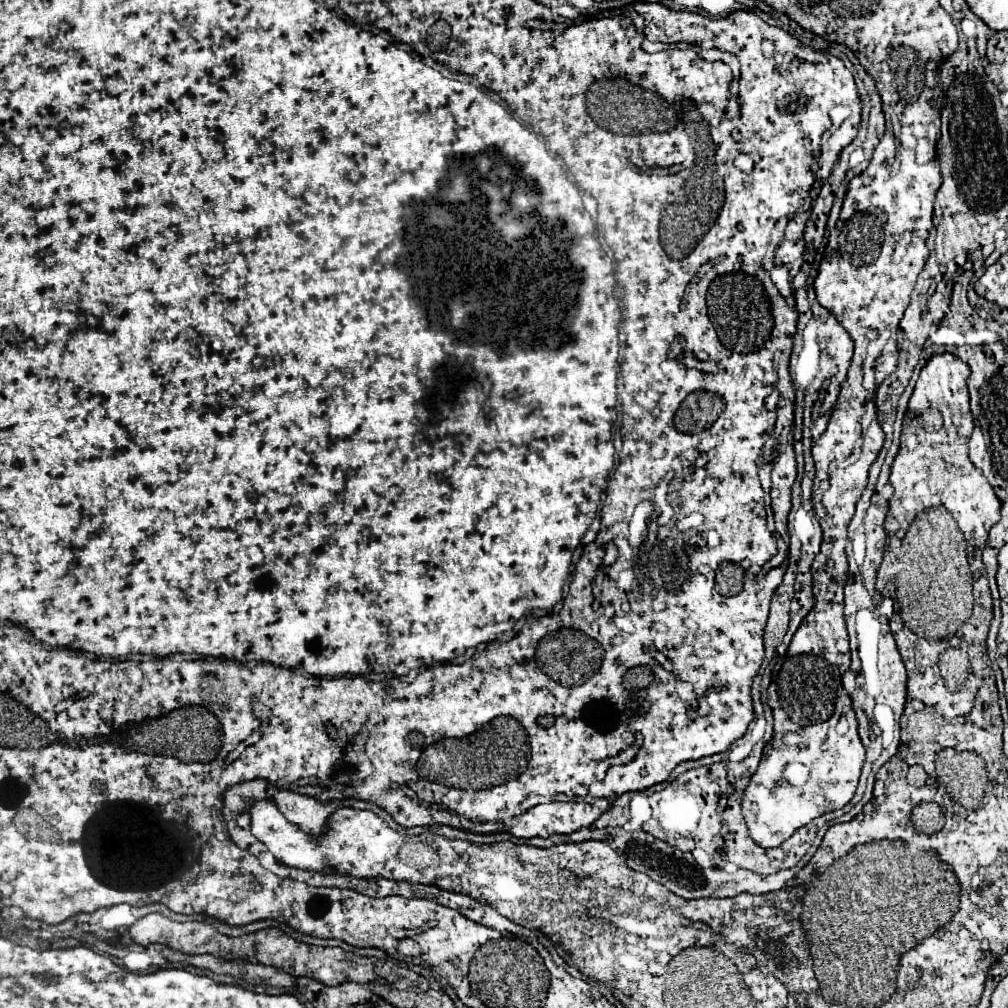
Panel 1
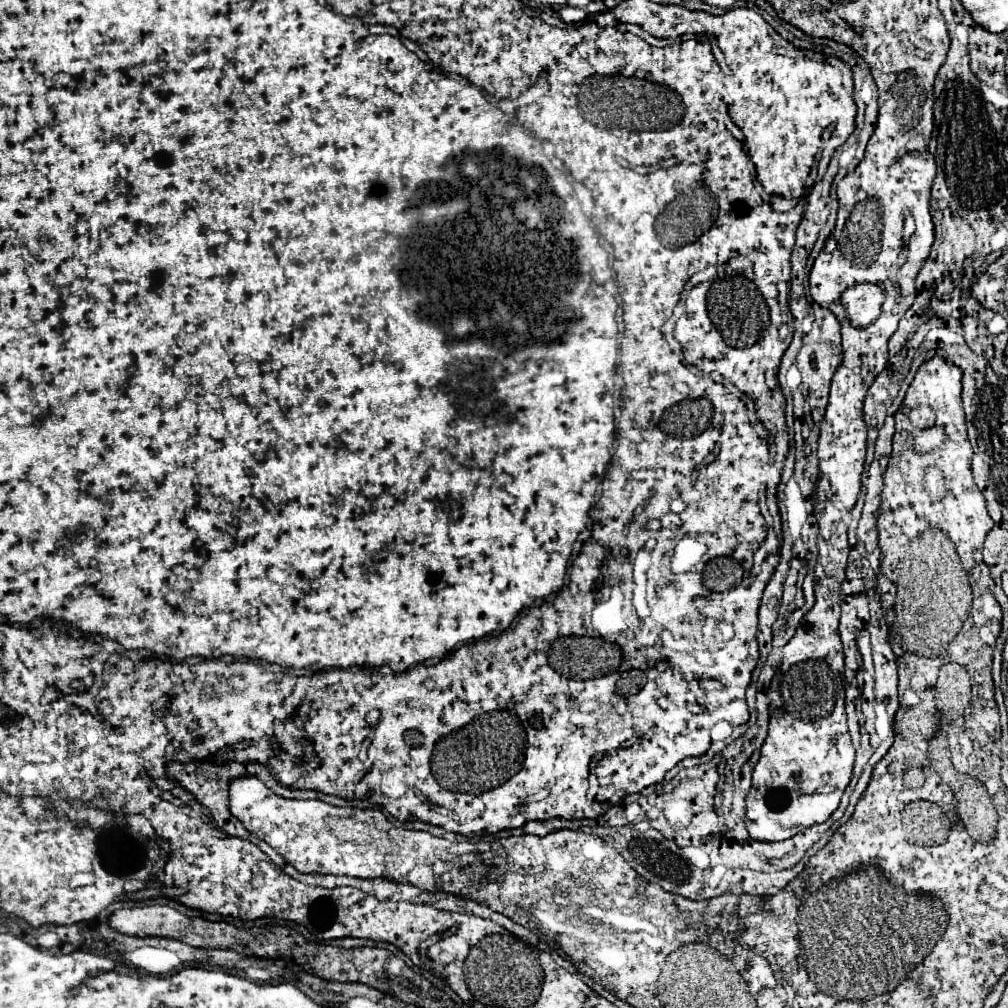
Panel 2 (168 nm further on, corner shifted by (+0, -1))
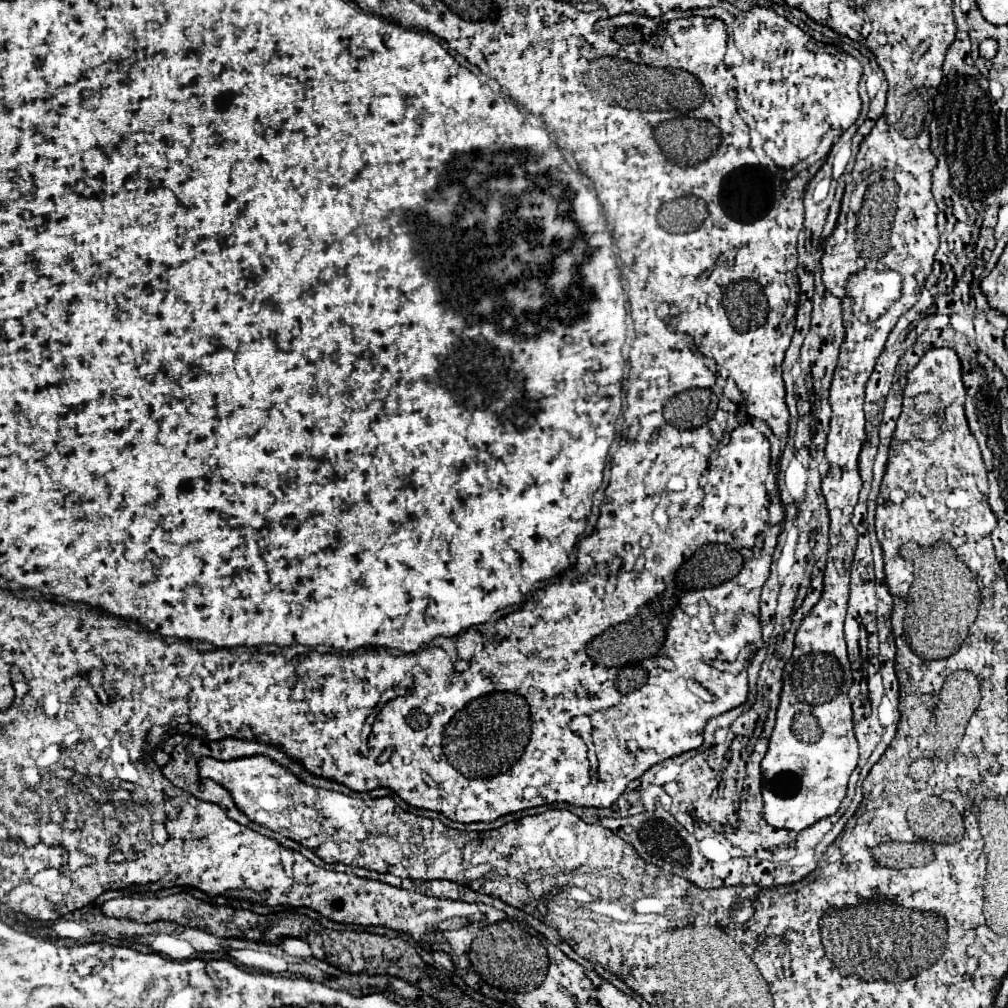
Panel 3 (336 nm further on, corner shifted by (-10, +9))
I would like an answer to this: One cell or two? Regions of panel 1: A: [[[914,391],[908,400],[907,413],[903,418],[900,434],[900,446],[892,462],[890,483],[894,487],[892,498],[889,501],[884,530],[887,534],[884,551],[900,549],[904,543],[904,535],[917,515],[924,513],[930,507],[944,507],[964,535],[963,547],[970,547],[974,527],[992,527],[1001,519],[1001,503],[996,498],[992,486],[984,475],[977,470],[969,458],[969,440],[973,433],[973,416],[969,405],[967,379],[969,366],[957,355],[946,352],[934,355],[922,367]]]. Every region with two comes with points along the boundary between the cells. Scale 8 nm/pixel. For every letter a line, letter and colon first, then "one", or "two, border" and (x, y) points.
A: one

